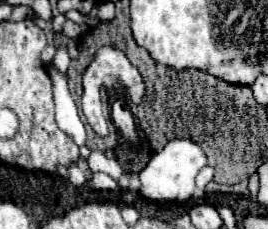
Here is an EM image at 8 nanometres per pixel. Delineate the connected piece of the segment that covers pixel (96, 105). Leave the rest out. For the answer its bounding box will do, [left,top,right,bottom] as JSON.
[83,47,145,137]

